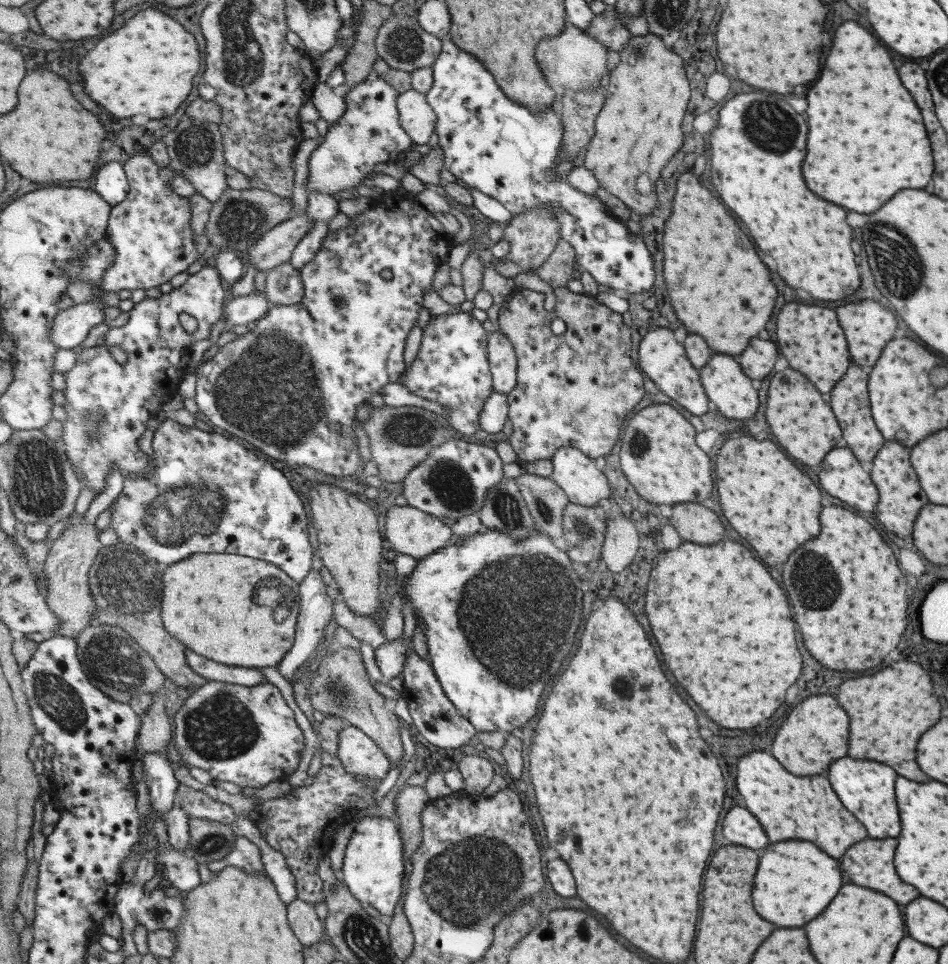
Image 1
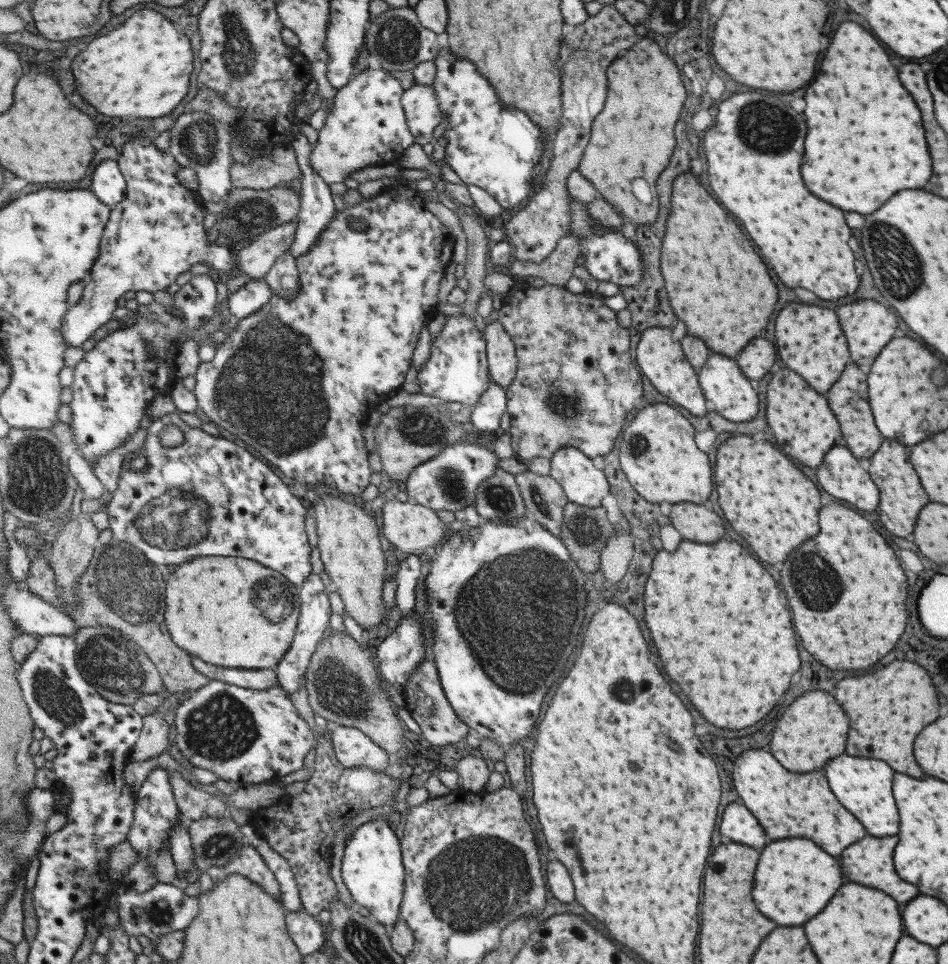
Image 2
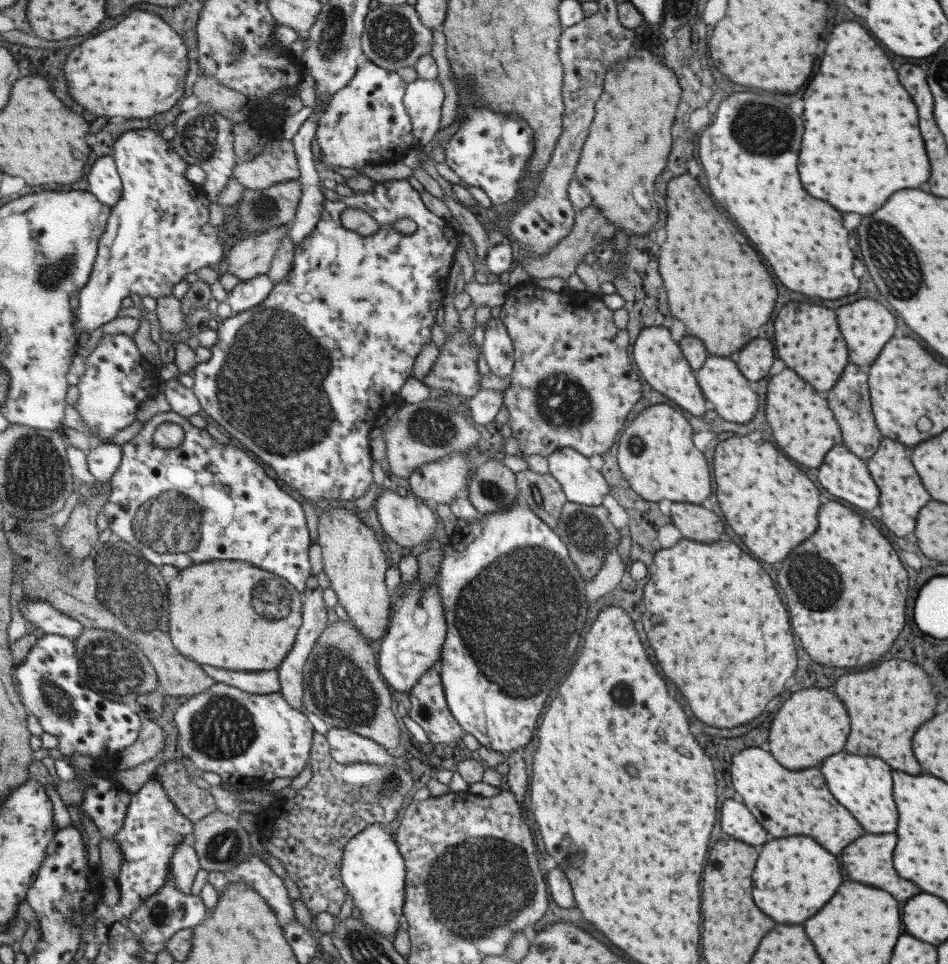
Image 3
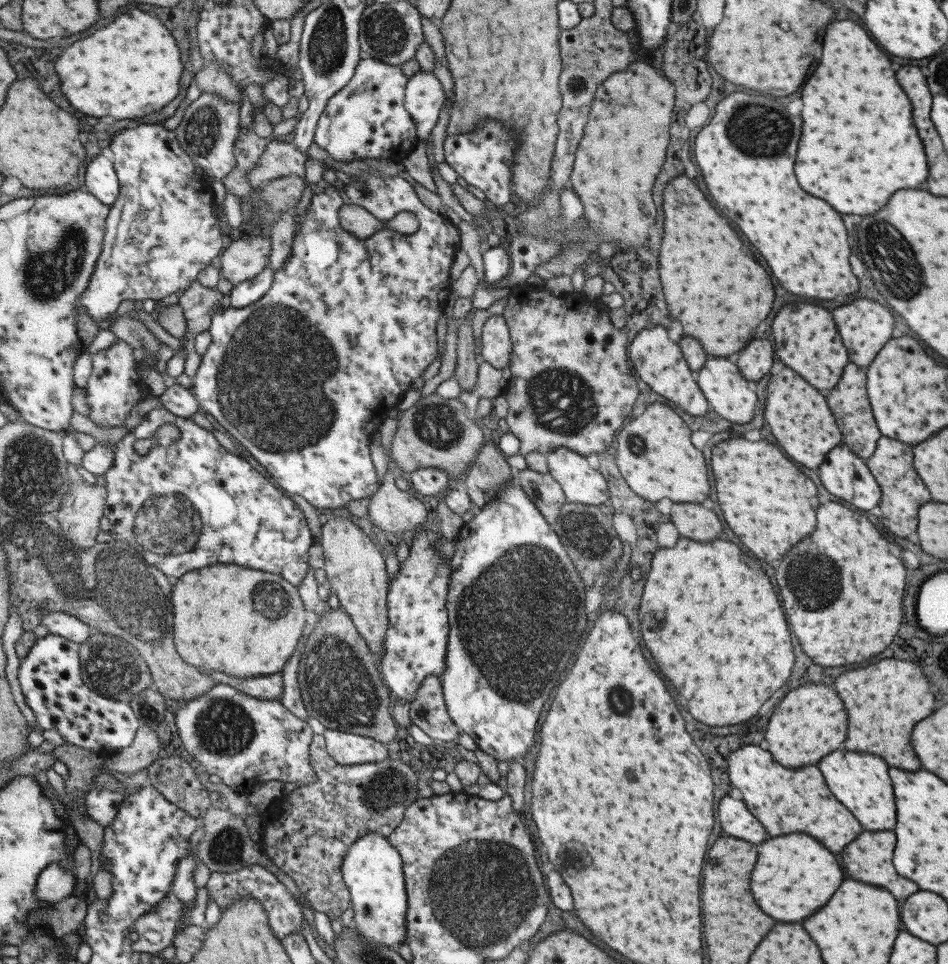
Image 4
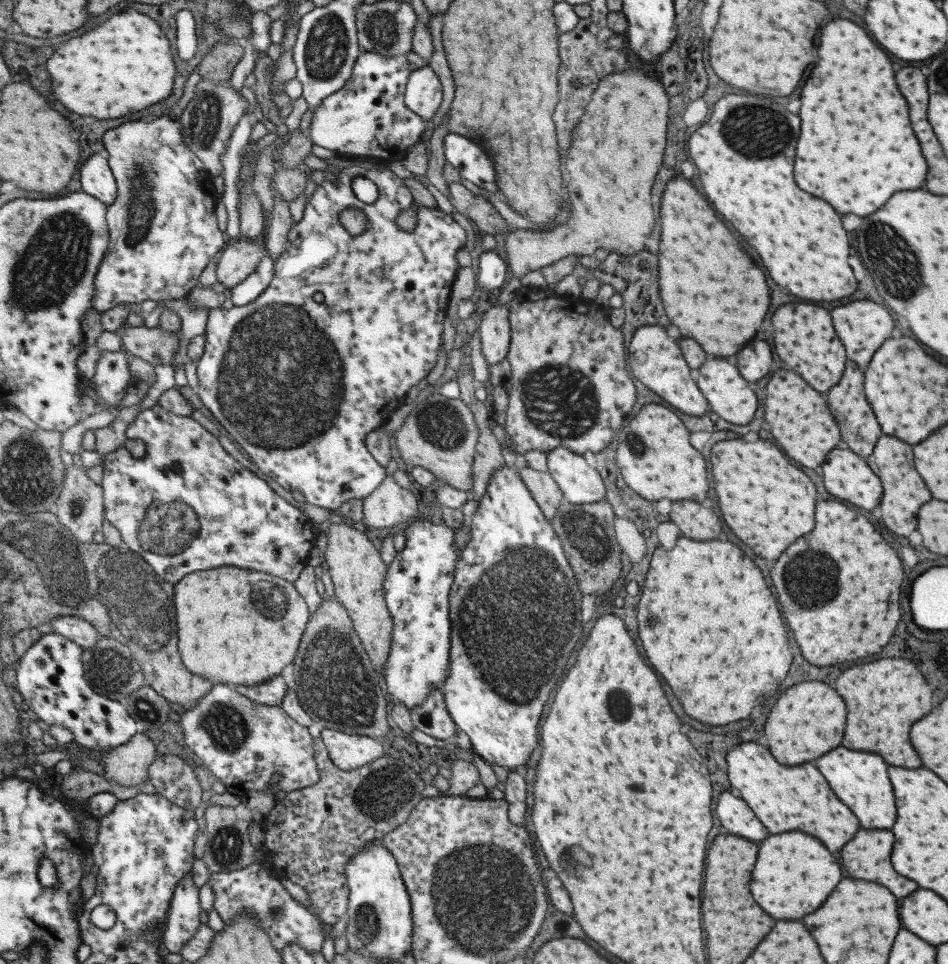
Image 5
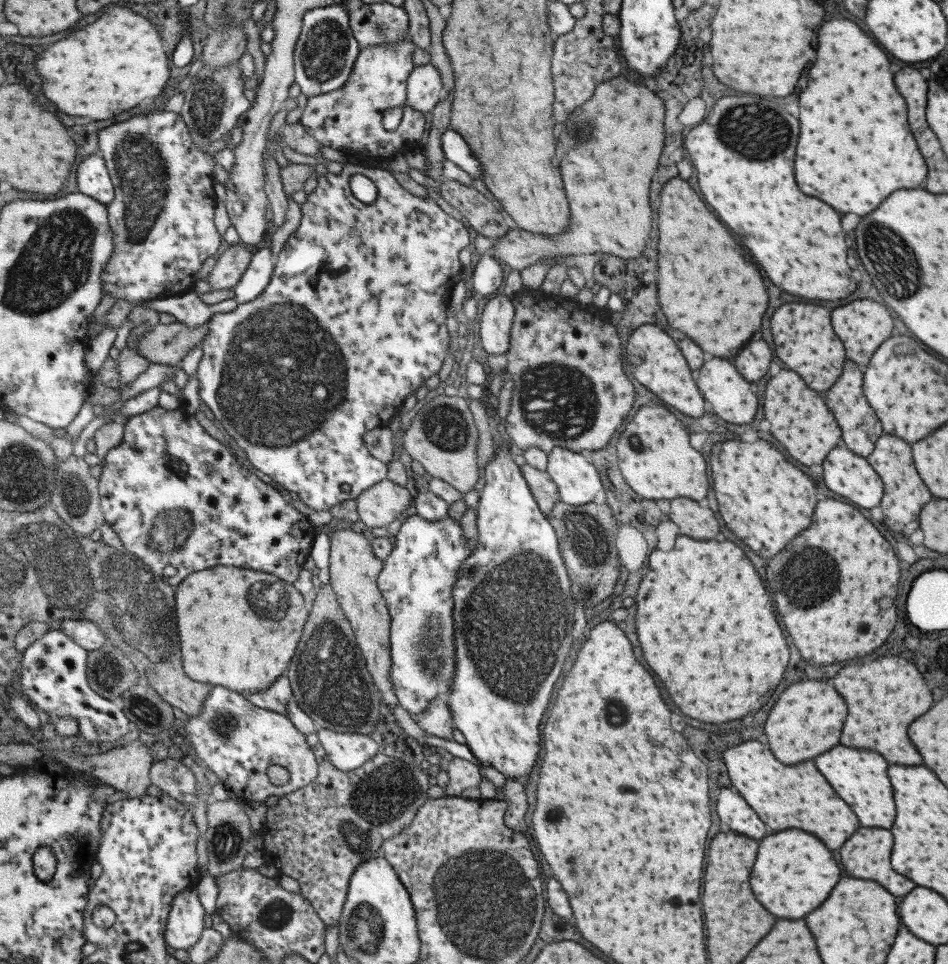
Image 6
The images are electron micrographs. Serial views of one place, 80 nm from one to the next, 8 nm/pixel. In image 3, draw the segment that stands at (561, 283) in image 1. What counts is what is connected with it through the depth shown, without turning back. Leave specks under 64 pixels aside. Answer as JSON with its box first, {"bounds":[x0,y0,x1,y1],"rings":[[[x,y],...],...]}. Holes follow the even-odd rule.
{"bounds":[515,206,615,279],"rings":[[[587,206],[574,211],[574,223],[571,230],[553,248],[550,248],[543,257],[529,257],[528,259],[515,260],[520,264],[527,277],[566,279],[572,274],[573,269],[581,262],[581,258],[595,248],[599,241],[608,240],[615,231],[614,226],[602,215],[597,208]]]}

